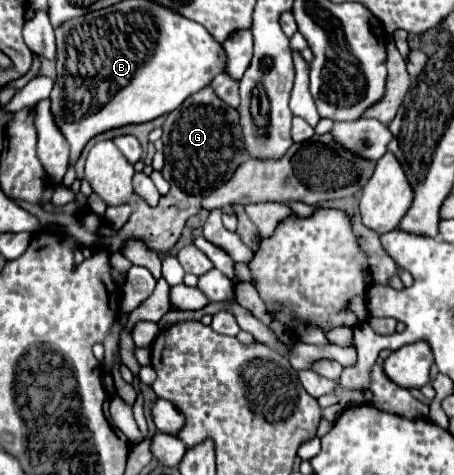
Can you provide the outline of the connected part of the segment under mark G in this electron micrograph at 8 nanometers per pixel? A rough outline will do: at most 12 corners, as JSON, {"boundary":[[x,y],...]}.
{"boundary":[[210,88],[162,124],[170,192],[132,196],[100,248],[168,254],[202,198],[248,158],[240,116]]}

